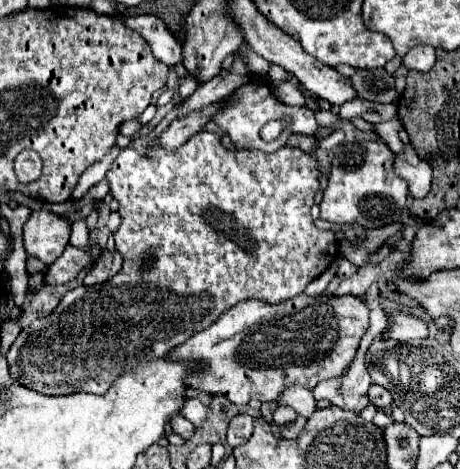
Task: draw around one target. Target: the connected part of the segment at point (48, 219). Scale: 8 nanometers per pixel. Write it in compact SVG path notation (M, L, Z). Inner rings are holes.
M37 210L23 226L23 242L29 256L53 264L65 250L71 236L71 222L67 216L53 214L49 210Z

